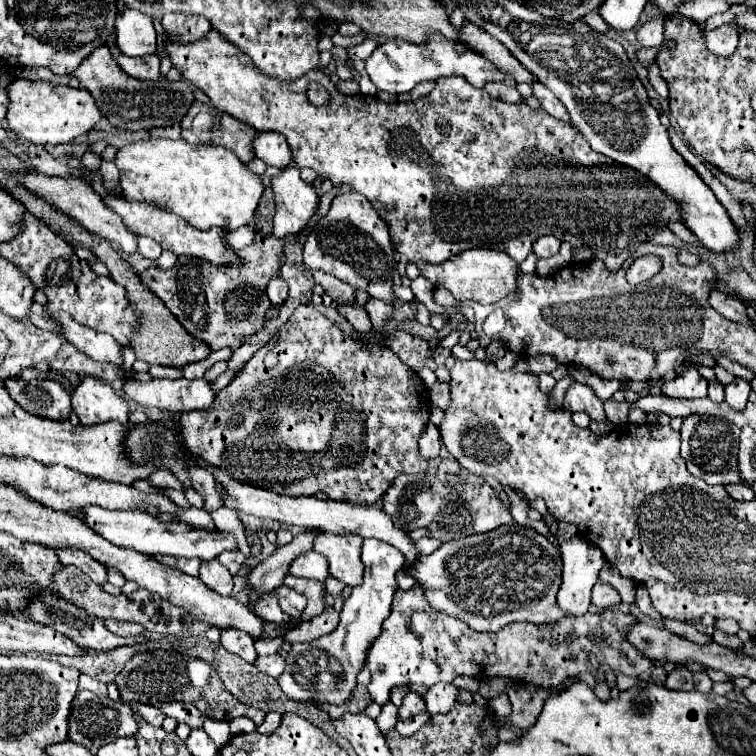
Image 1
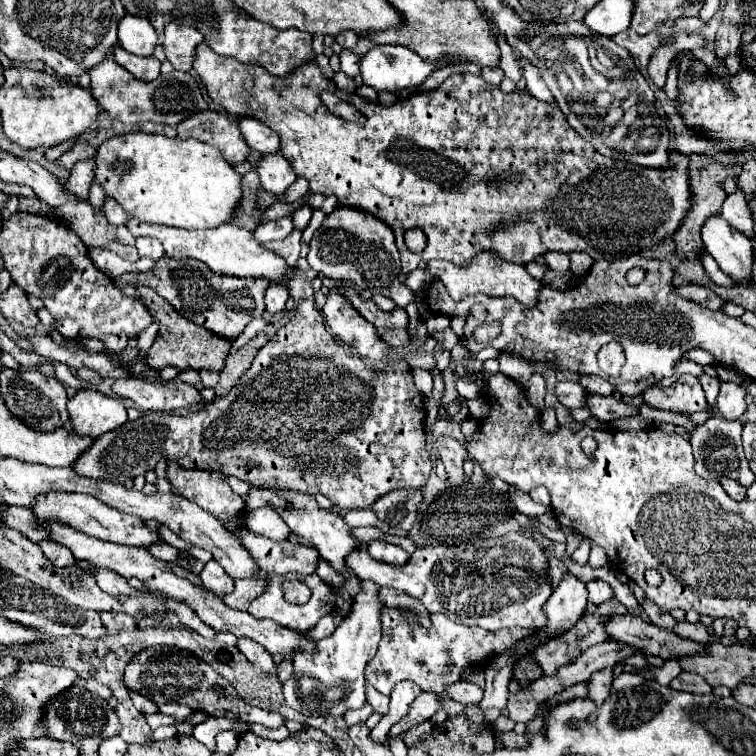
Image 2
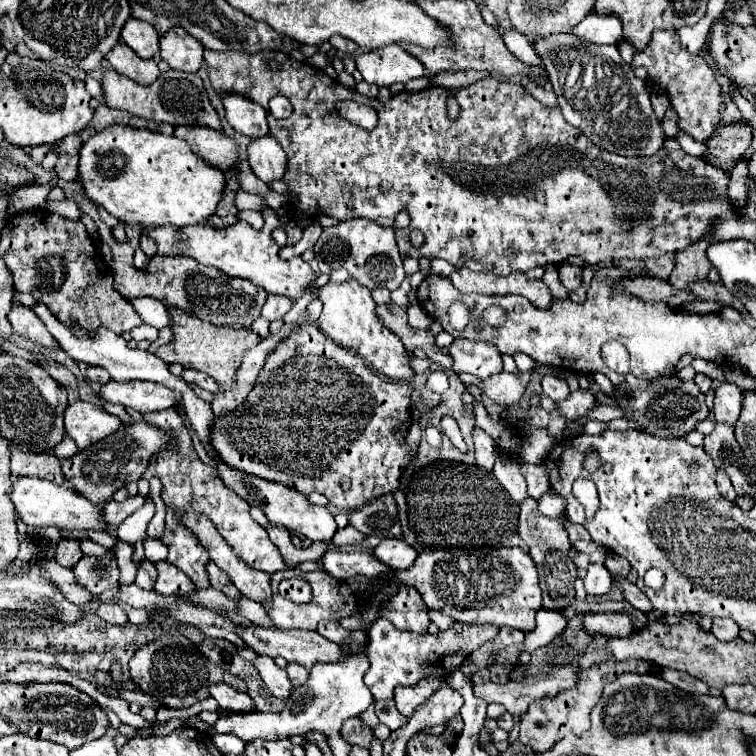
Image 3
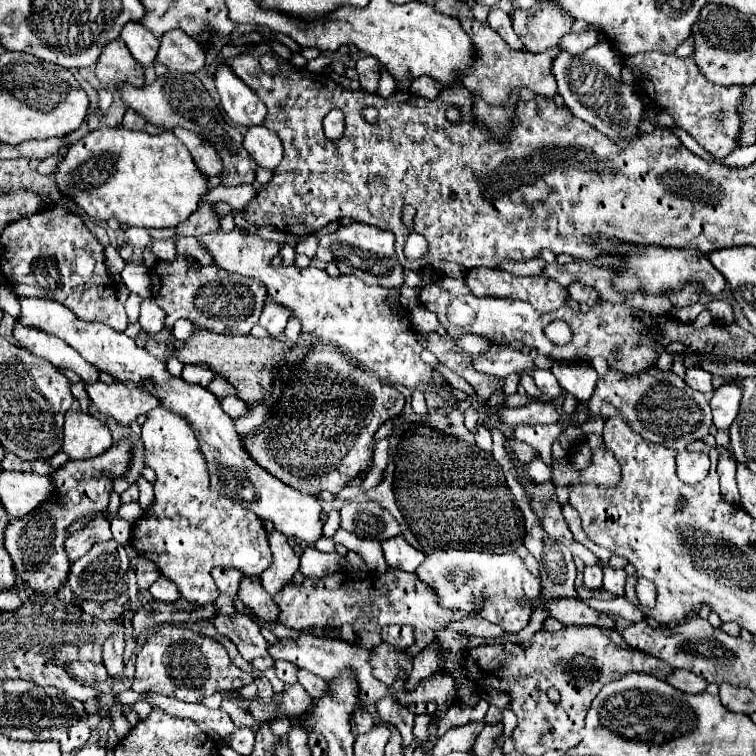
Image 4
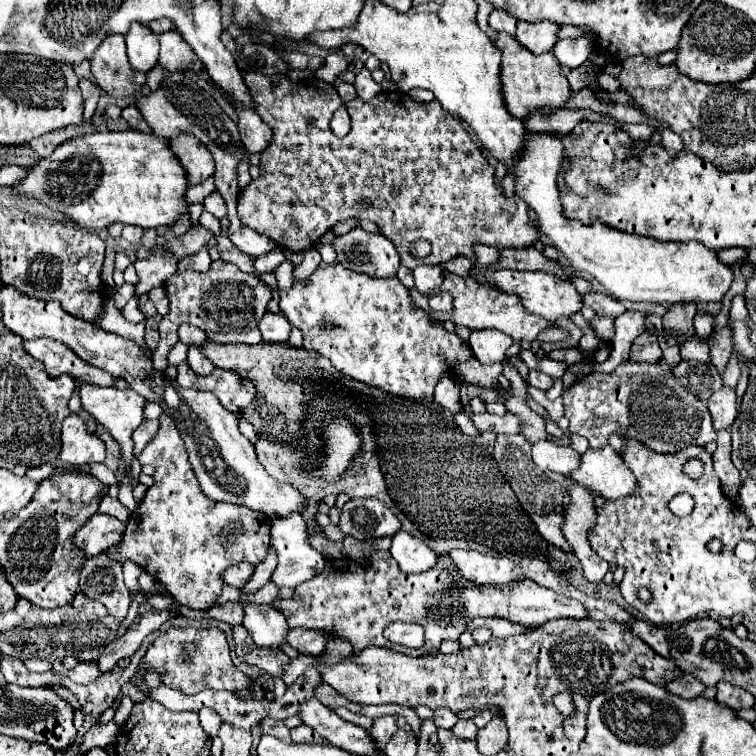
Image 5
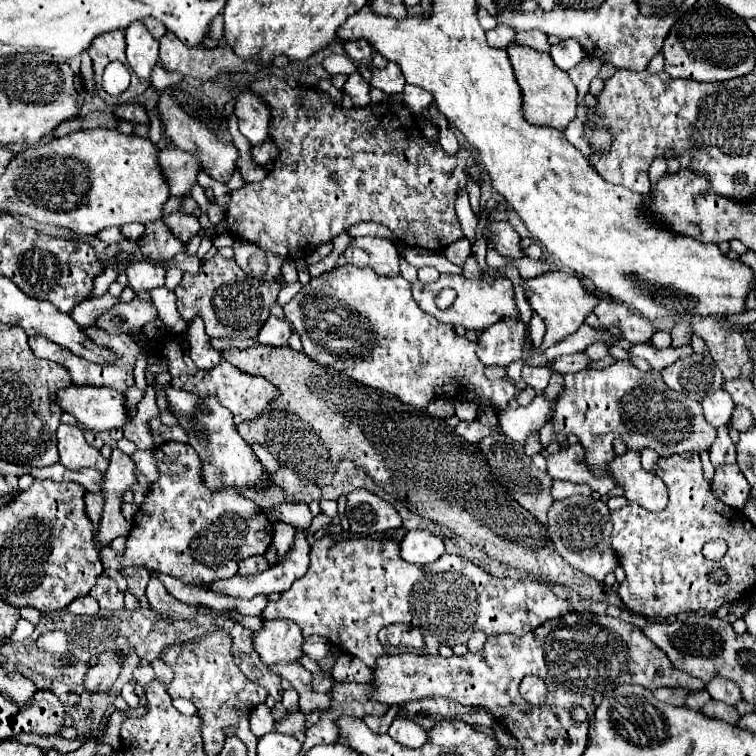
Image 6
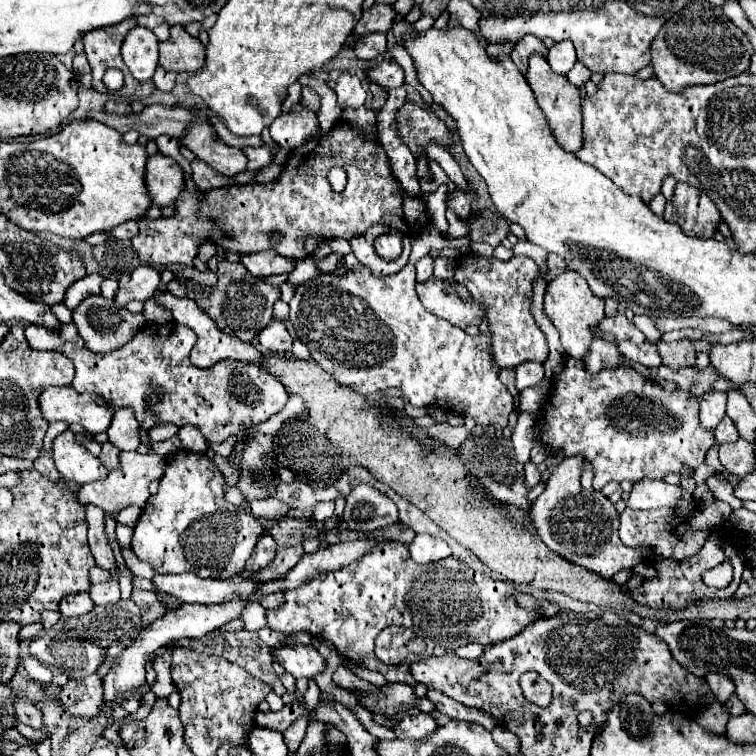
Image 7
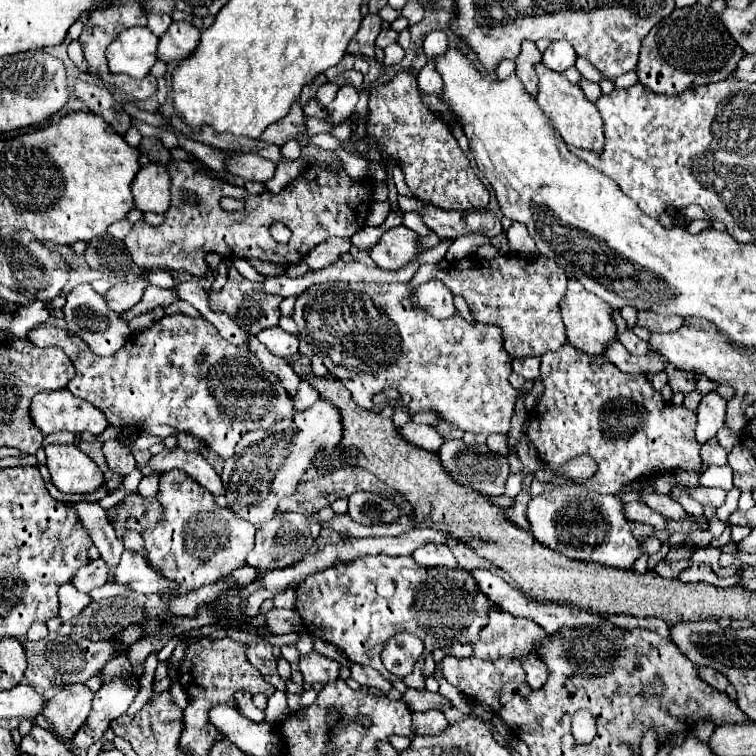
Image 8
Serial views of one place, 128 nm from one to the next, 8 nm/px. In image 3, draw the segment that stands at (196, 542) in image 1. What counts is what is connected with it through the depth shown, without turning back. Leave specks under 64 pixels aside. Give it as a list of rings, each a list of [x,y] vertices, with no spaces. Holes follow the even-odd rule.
[[[18,476],[12,484],[10,500],[16,508],[16,514],[22,522],[26,522],[32,528],[46,528],[56,526],[62,530],[104,530],[102,524],[102,508],[98,504],[90,504],[82,496],[78,496],[68,484],[54,484],[42,478],[32,476]]]

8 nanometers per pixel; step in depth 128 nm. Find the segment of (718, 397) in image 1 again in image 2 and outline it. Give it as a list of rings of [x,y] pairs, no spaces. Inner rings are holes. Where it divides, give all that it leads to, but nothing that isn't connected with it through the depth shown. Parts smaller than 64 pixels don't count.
[[[702,374],[700,376],[700,384],[702,384],[702,388],[704,388],[704,392],[706,392],[706,400],[708,400],[708,404],[716,404],[716,396],[718,396],[718,388],[720,388],[720,380],[718,378],[712,378],[712,376],[708,376],[708,374]]]

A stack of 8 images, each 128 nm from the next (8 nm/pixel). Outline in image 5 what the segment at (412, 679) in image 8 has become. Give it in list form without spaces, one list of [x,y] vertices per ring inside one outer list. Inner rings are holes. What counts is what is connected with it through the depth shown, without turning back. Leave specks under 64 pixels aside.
[[[376,550],[370,556],[368,564],[362,564],[358,560],[352,558],[338,558],[338,560],[328,560],[324,570],[314,578],[314,580],[306,580],[304,584],[296,586],[294,596],[290,600],[274,600],[272,606],[276,610],[280,610],[290,628],[318,628],[326,634],[338,636],[348,640],[354,646],[354,654],[360,654],[364,648],[368,646],[382,646],[391,650],[404,652],[408,656],[422,656],[434,648],[438,648],[444,640],[458,640],[460,634],[466,630],[466,624],[472,618],[506,618],[514,624],[520,624],[524,628],[536,628],[548,620],[556,620],[556,618],[586,618],[588,612],[586,608],[578,602],[572,600],[564,594],[556,594],[550,588],[544,588],[528,578],[522,578],[518,582],[510,582],[510,584],[474,584],[474,582],[464,582],[462,576],[458,576],[452,568],[452,560],[448,556],[442,556],[440,564],[430,568],[428,572],[422,574],[406,574],[398,568],[396,560],[392,558],[392,554],[388,550]],[[392,622],[412,622],[424,628],[426,632],[426,642],[420,650],[412,650],[412,648],[404,648],[398,644],[388,642],[382,632],[388,624]]]

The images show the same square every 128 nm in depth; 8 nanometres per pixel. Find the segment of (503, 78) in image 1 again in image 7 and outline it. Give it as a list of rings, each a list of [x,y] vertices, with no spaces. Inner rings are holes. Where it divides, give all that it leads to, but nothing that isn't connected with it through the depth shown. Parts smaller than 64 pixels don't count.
[[[342,72],[338,76],[334,92],[338,96],[338,106],[342,110],[352,108],[352,106],[360,106],[366,100],[366,90],[364,90],[360,78],[354,76],[354,74],[350,74],[350,72]]]

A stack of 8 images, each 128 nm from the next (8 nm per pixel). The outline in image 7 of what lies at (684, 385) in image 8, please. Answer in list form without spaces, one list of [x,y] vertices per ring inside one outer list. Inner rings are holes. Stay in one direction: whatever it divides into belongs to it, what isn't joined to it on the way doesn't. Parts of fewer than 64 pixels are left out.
[[[688,340],[670,342],[670,344],[658,342],[656,348],[658,348],[658,354],[662,358],[662,364],[672,368],[672,370],[696,366],[696,352],[694,352],[694,346]]]

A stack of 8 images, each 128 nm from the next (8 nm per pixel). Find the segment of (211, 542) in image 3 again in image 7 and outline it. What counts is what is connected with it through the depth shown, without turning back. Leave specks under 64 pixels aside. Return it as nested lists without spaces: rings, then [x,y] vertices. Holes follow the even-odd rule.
[[[290,644],[290,646],[280,646],[272,650],[274,658],[280,660],[280,664],[290,672],[294,678],[316,678],[326,670],[326,660],[318,654],[314,646],[304,646],[304,644]]]

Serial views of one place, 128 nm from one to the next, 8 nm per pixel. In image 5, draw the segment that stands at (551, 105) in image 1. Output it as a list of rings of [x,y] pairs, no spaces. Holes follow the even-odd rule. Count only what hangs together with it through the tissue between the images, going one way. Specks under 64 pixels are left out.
[[[492,10],[492,14],[488,16],[488,26],[498,32],[504,30],[510,36],[514,36],[514,32],[516,32],[516,20],[512,20],[512,16],[508,16],[508,12],[504,12],[504,10]]]

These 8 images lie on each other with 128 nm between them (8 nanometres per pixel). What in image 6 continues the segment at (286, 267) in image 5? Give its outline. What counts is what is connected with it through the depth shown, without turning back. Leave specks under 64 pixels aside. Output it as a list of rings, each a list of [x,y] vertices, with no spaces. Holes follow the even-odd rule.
[[[294,282],[294,284],[288,284],[288,286],[282,286],[282,290],[280,290],[276,302],[278,302],[280,306],[286,306],[286,304],[294,298],[294,294],[296,294],[300,288],[302,288],[300,282]]]

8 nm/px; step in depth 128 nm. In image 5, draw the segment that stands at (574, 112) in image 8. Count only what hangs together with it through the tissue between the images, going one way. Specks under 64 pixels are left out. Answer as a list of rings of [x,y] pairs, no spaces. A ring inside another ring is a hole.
[[[500,32],[496,38],[496,46],[502,50],[502,80],[504,80],[504,100],[508,102],[508,112],[512,116],[524,120],[530,114],[536,114],[542,108],[564,108],[564,104],[572,96],[570,82],[566,80],[560,64],[552,52],[534,56],[528,48],[524,48],[516,38],[506,32]]]

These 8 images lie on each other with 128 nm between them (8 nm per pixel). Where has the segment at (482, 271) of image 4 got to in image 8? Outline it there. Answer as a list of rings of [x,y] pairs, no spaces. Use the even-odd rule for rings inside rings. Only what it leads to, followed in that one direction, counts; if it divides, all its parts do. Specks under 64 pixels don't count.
[[[576,278],[570,280],[566,296],[560,302],[560,308],[562,308],[566,334],[568,334],[568,344],[572,344],[574,348],[580,348],[588,356],[604,356],[608,344],[616,340],[616,332],[618,332],[616,322],[612,318],[612,308],[604,300],[600,300],[596,294],[588,292]]]

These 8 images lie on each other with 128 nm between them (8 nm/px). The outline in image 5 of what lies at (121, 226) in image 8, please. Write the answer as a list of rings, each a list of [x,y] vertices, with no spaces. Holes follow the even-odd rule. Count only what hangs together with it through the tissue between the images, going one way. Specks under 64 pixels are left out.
[[[124,226],[124,232],[122,232],[122,238],[126,240],[126,242],[130,242],[130,244],[140,244],[140,240],[142,240],[142,234],[144,234],[144,230],[140,228],[140,226]]]

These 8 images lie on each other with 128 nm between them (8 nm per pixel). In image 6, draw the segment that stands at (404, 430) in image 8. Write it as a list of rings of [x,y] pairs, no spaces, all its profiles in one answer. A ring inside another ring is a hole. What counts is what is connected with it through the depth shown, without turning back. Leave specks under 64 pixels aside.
[[[478,420],[472,422],[472,424],[468,424],[468,422],[460,422],[460,424],[458,424],[458,434],[460,434],[464,440],[468,440],[468,442],[480,442],[484,436],[488,436],[488,434],[492,434],[492,432],[496,432],[496,428],[484,426],[484,424],[480,424]]]

